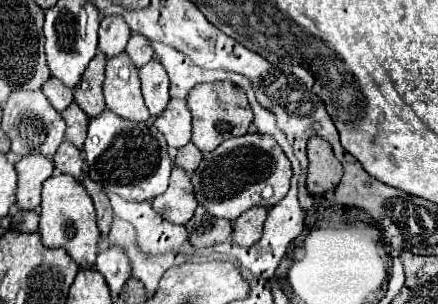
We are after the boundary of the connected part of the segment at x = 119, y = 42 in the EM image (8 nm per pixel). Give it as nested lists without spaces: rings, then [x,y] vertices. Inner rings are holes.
[[[122,16],[102,18],[98,30],[98,50],[106,54],[106,58],[114,58],[122,54],[128,38],[130,38],[130,28]]]

